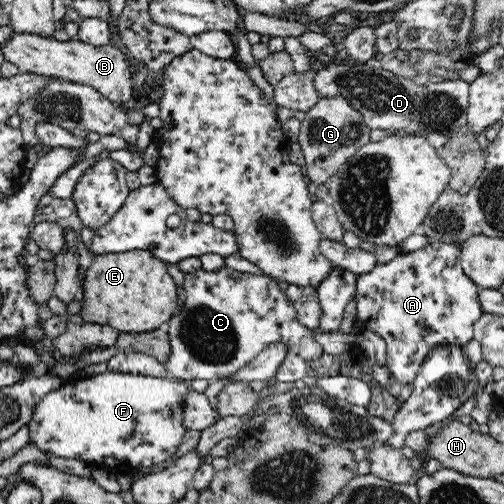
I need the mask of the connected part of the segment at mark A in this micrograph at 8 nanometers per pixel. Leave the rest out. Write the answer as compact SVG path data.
M430 243L414 252L398 254L387 263L357 278L356 334L372 331L385 341L385 362L404 385L412 384L426 354L441 345L466 347L473 339L473 326L482 316L479 287L464 272L461 246Z

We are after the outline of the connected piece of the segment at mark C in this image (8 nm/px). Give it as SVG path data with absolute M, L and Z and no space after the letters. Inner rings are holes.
M226 266L214 271L205 271L200 268L193 273L185 275L182 286L184 287L184 290L186 290L185 304L184 307L176 312L170 319L170 332L168 332L171 352L165 365L170 377L183 378L184 380L200 380L200 378L202 378L202 380L209 380L210 382L218 378L230 377L235 372L238 372L245 364L248 364L248 362L250 362L258 353L263 351L266 346L272 345L276 342L288 345L291 353L301 356L306 362L320 360L321 357L326 357L324 356L323 347L318 343L318 341L316 341L316 338L313 337L312 330L297 319L297 312L292 300L288 299L286 293L278 287L278 282L270 277L266 277L263 274L255 275L252 273L240 272Z

